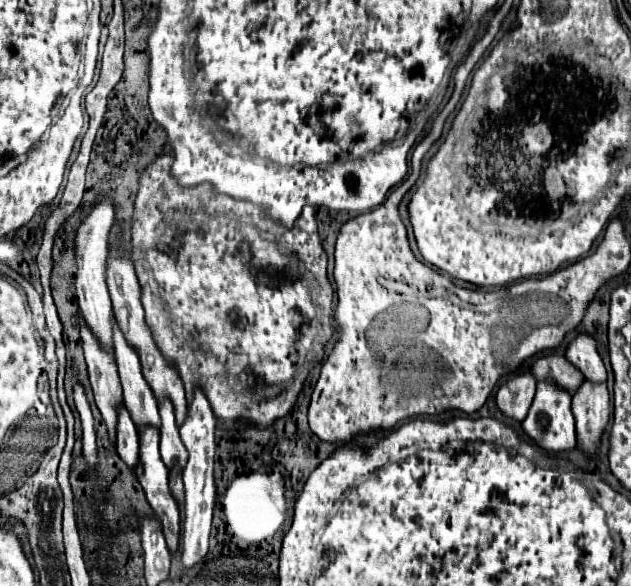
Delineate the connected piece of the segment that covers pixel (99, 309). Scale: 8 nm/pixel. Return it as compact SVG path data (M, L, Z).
M100 201L92 213L84 219L84 223L78 229L76 235L76 297L78 297L78 307L88 323L88 329L92 331L92 335L96 335L96 339L100 337L100 341L104 343L104 347L108 347L108 351L112 351L112 303L110 303L110 295L108 295L108 285L106 285L106 259L108 259L108 235L112 229L112 221L114 221L114 211L112 211L112 203Z

